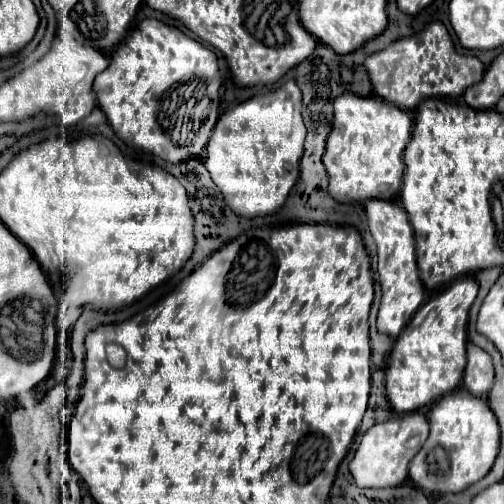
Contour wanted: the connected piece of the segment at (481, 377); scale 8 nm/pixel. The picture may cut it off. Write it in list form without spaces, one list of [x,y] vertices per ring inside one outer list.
[[[467,343],[467,367],[463,375],[463,387],[475,397],[487,397],[493,387],[493,363],[489,353],[479,349],[477,345]]]

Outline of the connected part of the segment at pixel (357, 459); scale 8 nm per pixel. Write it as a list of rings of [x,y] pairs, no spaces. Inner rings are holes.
[[[405,413],[391,417],[379,425],[373,425],[361,439],[361,445],[349,465],[349,473],[355,479],[357,487],[397,487],[407,481],[407,465],[421,449],[423,441],[427,439],[427,419],[423,413]]]

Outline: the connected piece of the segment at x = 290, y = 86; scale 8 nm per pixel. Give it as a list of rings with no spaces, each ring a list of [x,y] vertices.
[[[287,81],[279,89],[243,101],[221,115],[219,125],[215,125],[215,137],[207,145],[205,167],[237,215],[247,219],[273,215],[283,207],[291,187],[299,179],[305,135],[301,89],[295,81]]]

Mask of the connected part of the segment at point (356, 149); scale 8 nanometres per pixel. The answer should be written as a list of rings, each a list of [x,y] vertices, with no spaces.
[[[345,93],[335,99],[333,129],[327,139],[323,165],[329,173],[329,193],[339,203],[363,203],[367,199],[393,199],[401,189],[401,175],[405,171],[403,151],[411,139],[411,117],[407,111],[401,111],[395,105],[379,101],[379,97],[355,97]]]

